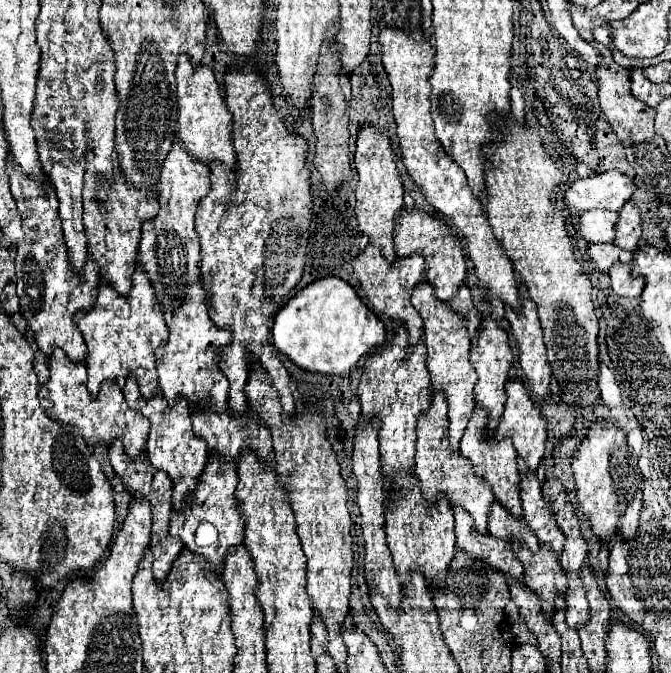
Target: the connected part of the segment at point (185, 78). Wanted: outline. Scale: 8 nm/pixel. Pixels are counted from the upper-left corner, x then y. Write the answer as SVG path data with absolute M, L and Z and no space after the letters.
M183 54L177 64L177 104L179 104L179 132L177 138L183 142L191 158L201 164L223 164L227 170L235 170L237 158L229 142L231 136L231 112L219 92L219 84L207 66L193 68L189 58Z

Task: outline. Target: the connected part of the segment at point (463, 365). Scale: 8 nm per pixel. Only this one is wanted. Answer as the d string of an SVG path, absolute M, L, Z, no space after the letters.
M425 280L413 290L411 304L423 318L423 334L425 334L425 346L427 346L427 370L431 374L431 392L443 392L447 406L449 406L449 444L451 450L459 450L461 436L465 434L465 426L475 410L473 402L473 386L477 382L477 374L473 372L473 366L469 364L469 338L463 318L453 312L445 302L439 302L433 294L431 284Z

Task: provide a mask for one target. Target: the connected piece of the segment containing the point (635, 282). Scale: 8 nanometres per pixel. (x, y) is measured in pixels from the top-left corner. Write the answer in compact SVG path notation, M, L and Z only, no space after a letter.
M615 262L609 270L609 278L611 278L611 288L617 296L623 296L623 298L635 298L643 292L643 286L645 286L645 280L643 278L633 278L631 274L631 266L629 264L621 264L621 262Z

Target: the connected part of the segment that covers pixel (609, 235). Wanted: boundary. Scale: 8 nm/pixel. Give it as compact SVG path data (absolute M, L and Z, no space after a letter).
M589 210L589 212L583 212L579 218L579 232L591 244L613 242L615 222L617 222L617 212Z

